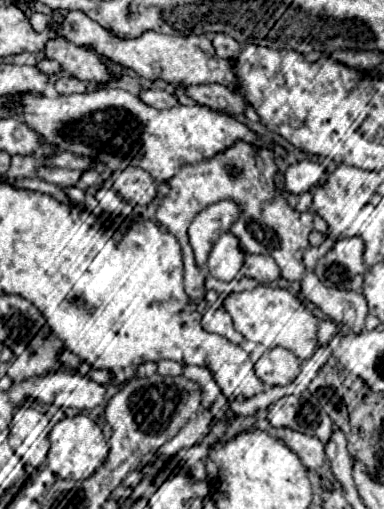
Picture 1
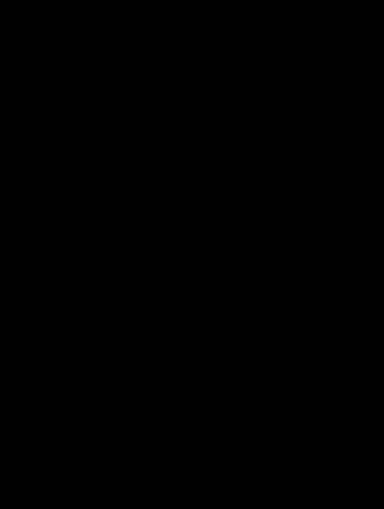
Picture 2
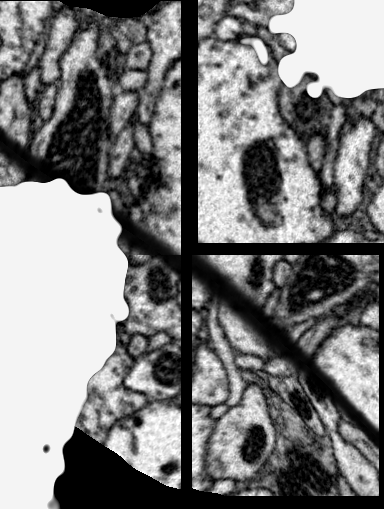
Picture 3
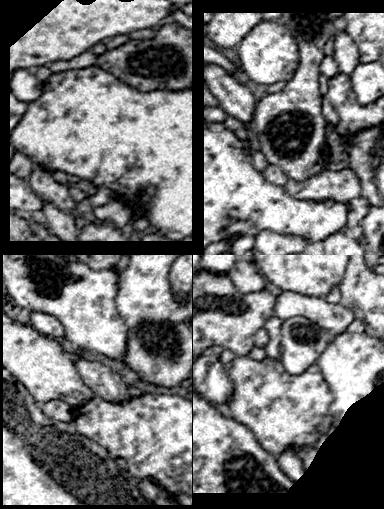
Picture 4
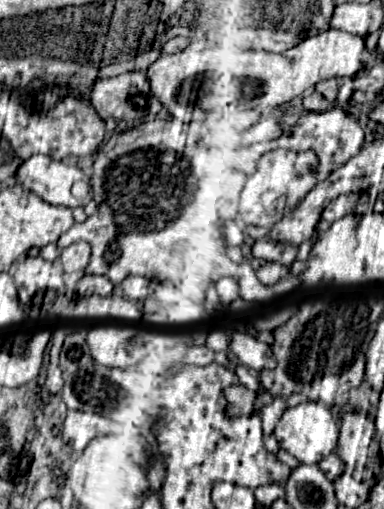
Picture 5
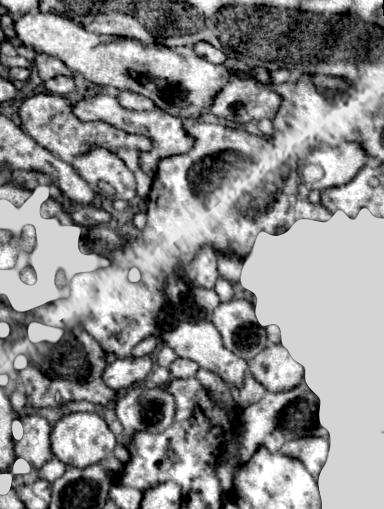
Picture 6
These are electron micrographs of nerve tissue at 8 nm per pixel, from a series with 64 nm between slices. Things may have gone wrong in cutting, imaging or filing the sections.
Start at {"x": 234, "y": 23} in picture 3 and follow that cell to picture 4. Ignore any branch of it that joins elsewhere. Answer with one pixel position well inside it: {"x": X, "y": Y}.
{"x": 26, "y": 87}

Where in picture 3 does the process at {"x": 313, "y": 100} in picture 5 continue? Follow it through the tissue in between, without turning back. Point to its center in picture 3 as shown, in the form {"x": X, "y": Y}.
{"x": 46, "y": 101}

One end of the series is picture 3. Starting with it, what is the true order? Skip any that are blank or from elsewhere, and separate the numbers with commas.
3, 1, 4, 6, 5

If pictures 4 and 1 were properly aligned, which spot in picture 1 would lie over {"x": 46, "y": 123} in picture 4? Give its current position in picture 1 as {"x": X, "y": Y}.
{"x": 2, "y": 216}

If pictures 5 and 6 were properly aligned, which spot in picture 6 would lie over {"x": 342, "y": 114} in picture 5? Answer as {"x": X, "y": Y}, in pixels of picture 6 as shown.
{"x": 32, "y": 93}

